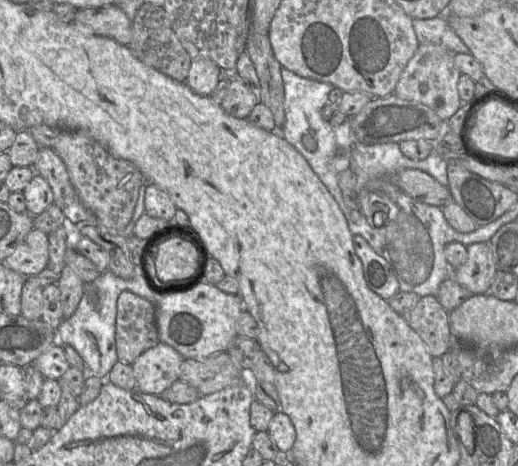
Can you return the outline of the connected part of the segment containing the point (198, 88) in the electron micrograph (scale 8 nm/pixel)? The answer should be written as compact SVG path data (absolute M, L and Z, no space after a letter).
M206 58L192 59L186 84L197 94L209 96L224 76L219 66Z

